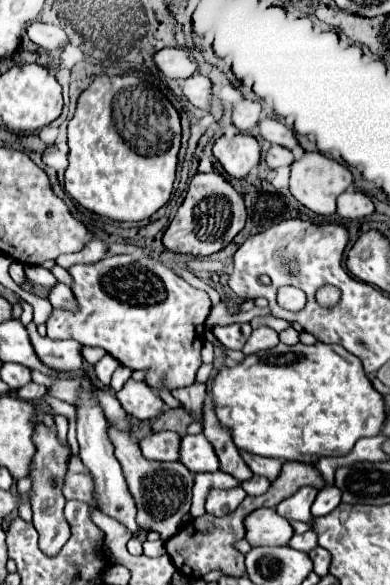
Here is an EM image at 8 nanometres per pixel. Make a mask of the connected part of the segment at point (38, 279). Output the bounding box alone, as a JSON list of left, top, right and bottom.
[24,265,58,285]

